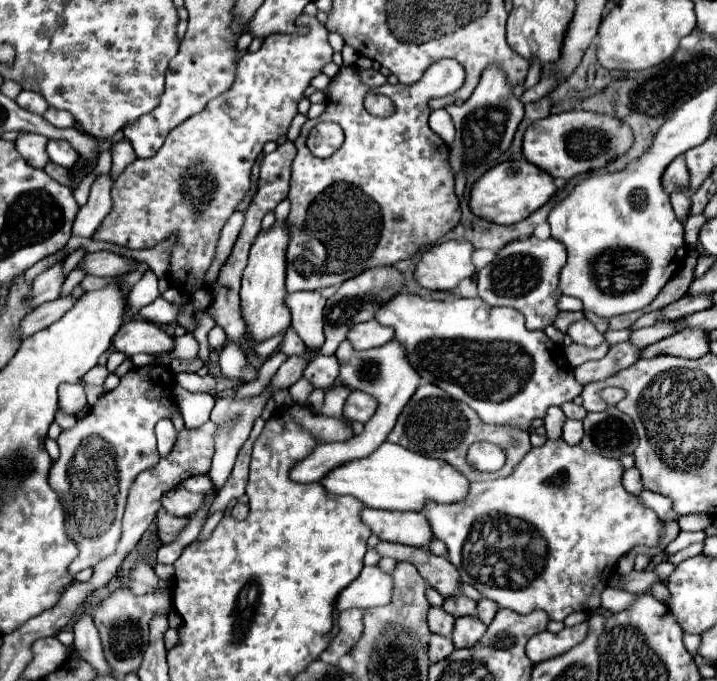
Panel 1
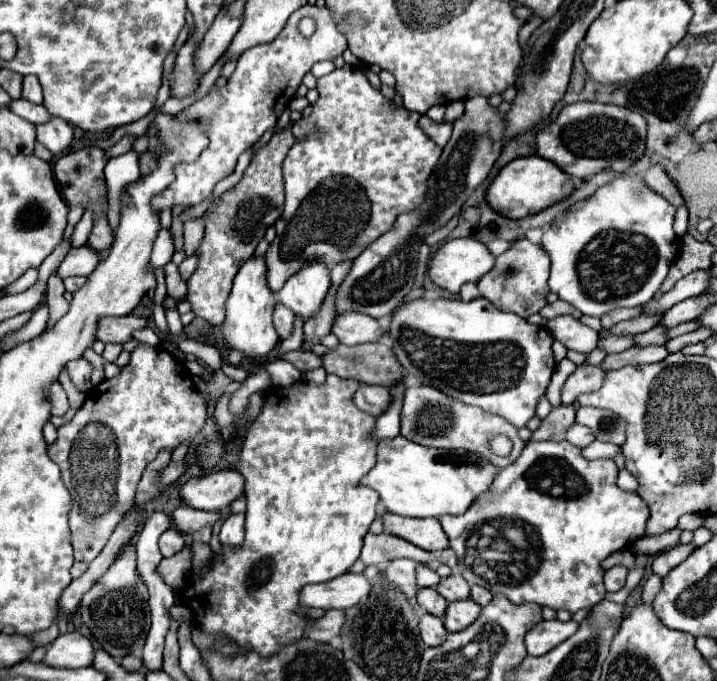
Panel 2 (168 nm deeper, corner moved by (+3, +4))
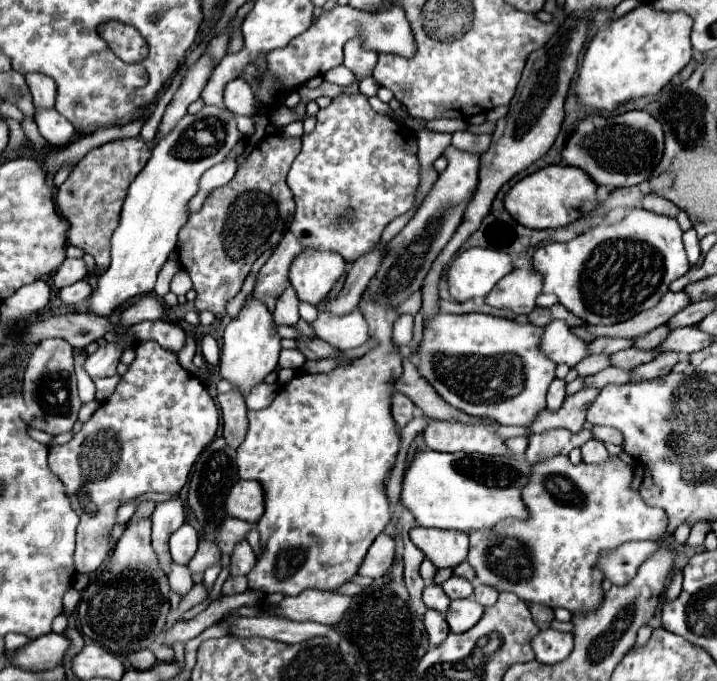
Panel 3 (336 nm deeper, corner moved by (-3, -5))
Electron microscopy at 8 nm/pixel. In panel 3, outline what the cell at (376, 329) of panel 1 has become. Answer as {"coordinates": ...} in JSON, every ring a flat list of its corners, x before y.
{"coordinates":[[352,311,346,315,332,315,332,313,318,313,312,329,318,339,330,343,338,351,348,351,360,347,368,341,368,325,360,311]]}

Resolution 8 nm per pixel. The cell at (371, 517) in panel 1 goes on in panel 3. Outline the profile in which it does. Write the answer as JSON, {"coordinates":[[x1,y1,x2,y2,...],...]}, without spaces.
{"coordinates":[[414,527,410,531,410,539,436,567,454,569,468,555,468,535,460,531,440,531,440,529,424,529]]}

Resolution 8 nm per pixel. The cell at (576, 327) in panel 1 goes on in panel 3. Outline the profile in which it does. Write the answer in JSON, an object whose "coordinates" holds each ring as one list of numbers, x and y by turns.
{"coordinates":[[552,321,544,327,542,339,538,349,556,365,566,363,568,367,574,367,588,355,586,343,570,333,570,327,564,325,564,321]]}

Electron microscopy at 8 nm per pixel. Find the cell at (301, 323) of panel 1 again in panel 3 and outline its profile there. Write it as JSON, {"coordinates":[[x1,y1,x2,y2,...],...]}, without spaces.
{"coordinates":[[306,247,290,265,290,283,300,301,316,305,328,295,344,269,346,261,338,253]]}

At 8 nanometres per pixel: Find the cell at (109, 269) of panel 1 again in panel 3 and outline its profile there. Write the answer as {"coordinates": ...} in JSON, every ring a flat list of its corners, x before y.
{"coordinates":[[66,259,58,267,58,271,54,271,52,281,54,281,54,285,58,289,62,289,66,285,72,285,72,283,84,279,84,275,86,275,86,263,84,263,84,259]]}

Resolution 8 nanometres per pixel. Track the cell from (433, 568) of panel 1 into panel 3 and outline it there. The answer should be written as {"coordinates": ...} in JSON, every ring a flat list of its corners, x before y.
{"coordinates":[[386,533,378,535,370,545,362,565,358,567,358,575,362,577,382,577,394,561,394,539]]}

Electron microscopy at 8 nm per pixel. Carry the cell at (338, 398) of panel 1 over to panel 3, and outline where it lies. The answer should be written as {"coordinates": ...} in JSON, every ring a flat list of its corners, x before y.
{"coordinates":[[362,297,360,305,358,305,360,313,364,315,368,327,370,327,370,337,376,339,376,347,370,349,366,355,362,355,360,359,352,361,348,367,336,367,330,373,300,373,296,375,288,385,284,385,280,389,280,393,276,395,276,399,272,401,270,407,262,409,262,411,248,411,248,419,250,419,250,427,246,433,244,443,238,449,238,475,242,479,256,479,262,487,264,487,264,499,266,499,266,511,262,515,262,519,258,521,258,531,260,531,260,543,262,543,262,555,258,557,256,567,248,573,248,587,250,589,258,589,264,595,270,593,284,593,284,595,296,595,304,589,338,589,340,585,344,585,352,575,356,575,356,569,360,567,364,553,368,551,368,547,372,545,372,541,386,529,386,525,392,519,390,513,390,501,386,497,386,477,390,473,390,469,394,467,396,455,398,455,398,445,400,445,400,435,396,431,396,423,392,419,392,395,394,395,394,383,396,379,402,375,402,359,398,353,398,345,392,341,392,327,394,321,398,319,398,313,392,311,392,307,384,307,384,305,376,305,374,301,368,301]]}

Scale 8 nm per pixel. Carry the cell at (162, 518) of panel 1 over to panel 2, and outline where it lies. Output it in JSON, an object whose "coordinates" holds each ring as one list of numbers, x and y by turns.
{"coordinates":[[180,506,170,516,172,516,172,526,180,534,192,534,194,530,198,530,206,524,212,526,220,518,218,512,204,512,204,510,196,510,190,506]]}

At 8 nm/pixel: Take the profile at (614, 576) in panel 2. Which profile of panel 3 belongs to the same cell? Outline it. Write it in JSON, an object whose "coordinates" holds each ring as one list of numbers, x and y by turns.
{"coordinates":[[658,541,624,543,620,549,602,553,600,571,610,583,624,585,636,575,636,569,642,565,642,561,656,549,658,549]]}

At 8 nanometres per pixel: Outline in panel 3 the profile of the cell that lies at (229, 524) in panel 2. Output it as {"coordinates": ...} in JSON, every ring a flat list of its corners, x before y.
{"coordinates":[[242,541,232,555,232,563,230,563,230,575,248,575,252,571,252,567,256,565,256,555,252,551,252,547,248,545,248,541]]}

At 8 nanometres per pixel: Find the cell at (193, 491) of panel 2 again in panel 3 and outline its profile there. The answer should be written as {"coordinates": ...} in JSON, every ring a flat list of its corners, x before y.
{"coordinates":[[238,481,224,505,228,513,236,519,244,519,248,523,258,523,264,515,264,489,258,481]]}

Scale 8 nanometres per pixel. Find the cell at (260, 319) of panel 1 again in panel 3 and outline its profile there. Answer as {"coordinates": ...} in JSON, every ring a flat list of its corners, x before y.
{"coordinates":[[246,301,238,317,230,321,224,331,224,347,220,353,220,377,232,383,234,389,248,395,252,387,260,385,266,375,278,367,280,349,280,337,274,327,272,313,268,313,264,305,256,305,256,301]]}

